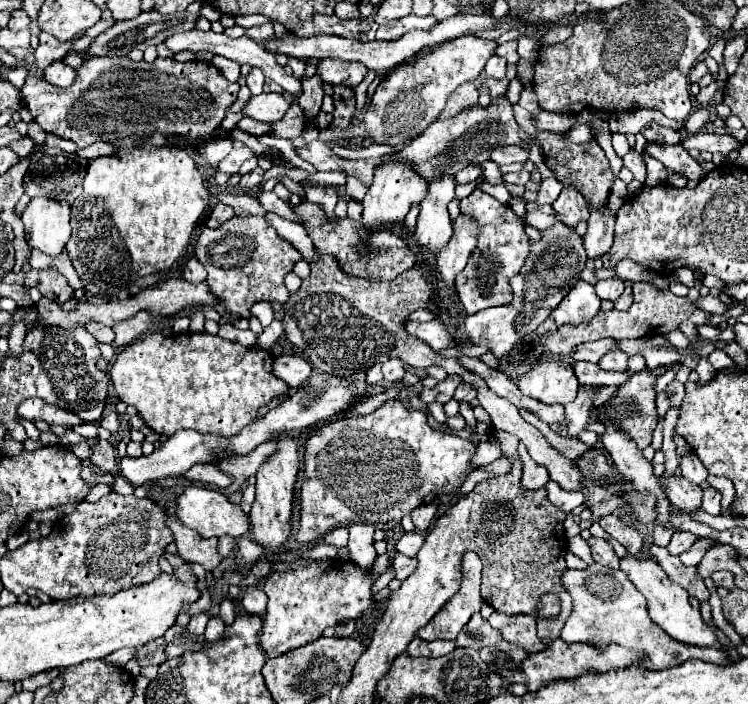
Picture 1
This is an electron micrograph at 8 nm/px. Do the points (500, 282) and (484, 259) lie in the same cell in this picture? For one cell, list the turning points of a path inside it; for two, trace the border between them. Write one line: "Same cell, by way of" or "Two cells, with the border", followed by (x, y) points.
Same cell, by way of (500, 279)

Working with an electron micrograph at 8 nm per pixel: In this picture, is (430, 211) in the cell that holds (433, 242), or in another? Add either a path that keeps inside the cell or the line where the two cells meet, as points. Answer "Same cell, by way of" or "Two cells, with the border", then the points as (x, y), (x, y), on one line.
Same cell, by way of (434, 227)

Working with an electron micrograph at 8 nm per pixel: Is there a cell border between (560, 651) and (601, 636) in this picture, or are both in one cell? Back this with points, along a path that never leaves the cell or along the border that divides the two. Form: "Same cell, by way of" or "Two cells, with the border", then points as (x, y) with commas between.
Two cells, with the border (560, 638), (569, 643), (581, 642), (601, 649), (606, 649), (610, 644), (617, 644), (627, 648), (634, 654), (640, 655), (641, 661), (638, 664)

